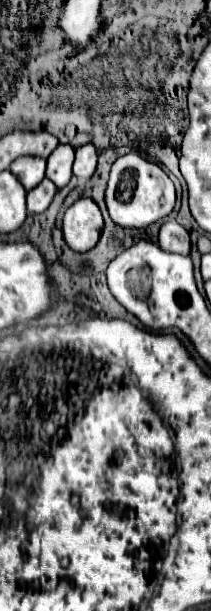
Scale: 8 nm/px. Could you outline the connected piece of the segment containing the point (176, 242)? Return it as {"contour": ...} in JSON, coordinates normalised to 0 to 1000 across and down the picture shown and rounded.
{"contour":[[[796,360],[768,367],[749,399],[787,412],[825,412],[825,416],[863,416],[863,419],[900,416],[900,383],[834,360]]]}

